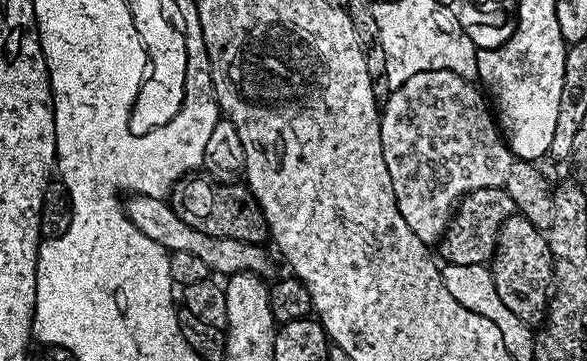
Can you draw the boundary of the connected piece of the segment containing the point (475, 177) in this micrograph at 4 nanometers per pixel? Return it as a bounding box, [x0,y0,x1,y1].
[379,69,513,247]

